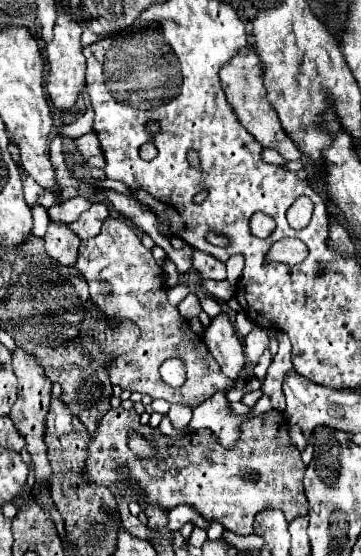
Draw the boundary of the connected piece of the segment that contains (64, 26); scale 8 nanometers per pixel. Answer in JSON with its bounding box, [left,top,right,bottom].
[45,17,85,111]

